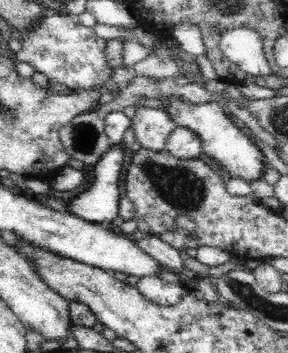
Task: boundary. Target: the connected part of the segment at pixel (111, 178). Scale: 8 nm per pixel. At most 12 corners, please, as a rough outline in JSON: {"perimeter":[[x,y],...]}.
{"perimeter":[[123,147],[95,163],[88,190],[65,210],[90,222],[118,215]]}

